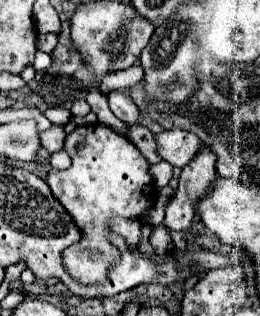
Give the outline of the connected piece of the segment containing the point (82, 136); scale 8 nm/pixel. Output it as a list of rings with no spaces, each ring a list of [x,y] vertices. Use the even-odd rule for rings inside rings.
[[[91,124],[75,128],[71,134],[67,134],[63,150],[71,156],[73,164],[67,170],[51,168],[47,174],[47,184],[83,234],[77,244],[63,250],[63,268],[73,280],[79,280],[79,284],[95,286],[95,282],[107,280],[109,270],[119,262],[119,250],[109,242],[109,220],[115,216],[143,218],[157,200],[157,188],[149,172],[151,164],[145,160],[145,156],[141,156],[139,148],[107,126]],[[77,142],[85,142],[85,148],[77,150]],[[91,246],[95,250],[103,250],[99,260],[85,260],[83,250]]]

